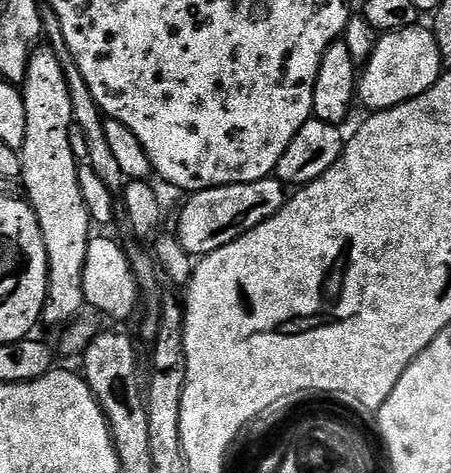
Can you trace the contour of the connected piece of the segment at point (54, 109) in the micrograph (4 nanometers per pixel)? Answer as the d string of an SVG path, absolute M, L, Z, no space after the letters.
M37 47L30 53L21 94L27 107L27 139L23 139L23 147L19 151L19 181L25 184L24 196L39 219L39 231L43 231L49 268L49 286L41 321L65 327L78 320L82 316L81 309L86 308L83 263L87 259L91 222L87 205L79 192L79 158L71 151L69 142L69 128L74 124L71 96L64 69L52 49Z

